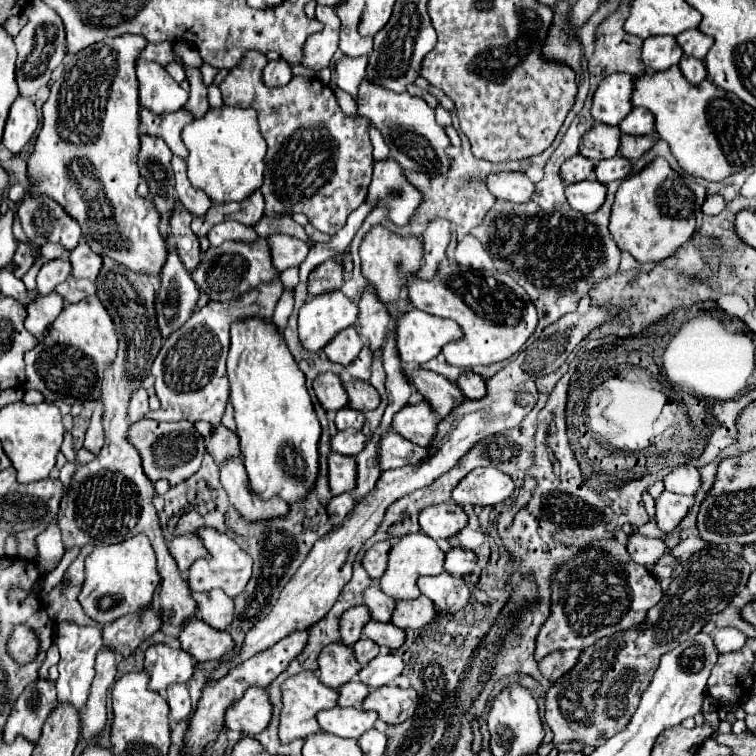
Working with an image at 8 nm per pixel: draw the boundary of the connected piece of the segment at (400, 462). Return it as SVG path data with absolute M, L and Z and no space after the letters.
M388 430L380 438L378 446L378 464L382 470L400 468L406 464L418 464L428 456L426 448L418 448L418 444L410 444L410 440L398 436L398 432Z

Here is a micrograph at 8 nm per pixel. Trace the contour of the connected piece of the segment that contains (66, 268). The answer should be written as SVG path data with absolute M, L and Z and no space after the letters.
M56 258L56 260L50 260L46 262L40 272L38 272L38 294L50 294L58 284L62 284L68 276L70 276L70 262L68 260L62 260L62 258Z

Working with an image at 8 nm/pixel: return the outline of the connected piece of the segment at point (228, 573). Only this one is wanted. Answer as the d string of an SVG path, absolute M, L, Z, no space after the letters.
M204 526L202 530L196 532L198 538L202 540L204 548L208 550L210 554L210 560L206 558L198 558L192 566L190 566L190 574L188 574L188 584L190 584L190 590L194 592L210 592L214 588L220 588L224 590L230 598L236 598L248 584L250 580L250 574L252 574L252 558L242 552L242 548L234 542L232 536L228 536L226 532L220 532L216 528L208 528Z

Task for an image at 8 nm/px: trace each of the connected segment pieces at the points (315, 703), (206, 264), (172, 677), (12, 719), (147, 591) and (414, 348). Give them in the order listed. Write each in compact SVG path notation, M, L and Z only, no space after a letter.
M298 672L296 676L288 678L282 684L282 710L280 710L280 726L278 726L278 736L282 744L288 744L296 738L306 738L308 734L314 734L320 730L316 722L316 714L326 708L334 708L338 704L338 692L332 688L326 688L314 672Z
M258 238L256 242L242 244L242 242L226 242L218 248L210 246L206 252L202 252L200 264L194 270L194 282L198 288L210 296L210 300L232 300L248 290L256 288L262 282L272 282L278 278L278 270L272 266L270 248L266 246L264 238Z
M154 644L144 654L144 668L150 674L148 688L162 694L170 684L188 684L194 672L194 660L182 648Z
M36 680L28 684L6 720L4 742L14 742L14 738L22 736L36 744L42 734L42 726L54 706L56 692L52 680Z
M138 534L120 544L94 548L94 552L86 558L86 580L78 602L96 622L114 622L124 614L138 612L142 606L148 606L158 584L160 576L156 570L154 550L150 540L144 534Z
M412 308L410 312L398 316L394 334L400 360L410 366L422 366L424 362L438 356L446 342L458 340L462 330L454 320L436 318Z

